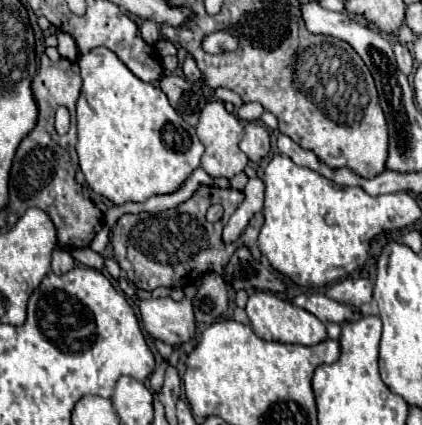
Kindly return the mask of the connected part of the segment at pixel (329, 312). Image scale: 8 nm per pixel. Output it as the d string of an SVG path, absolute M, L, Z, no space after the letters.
M303 294L293 298L293 304L315 314L321 322L337 322L337 324L353 320L353 312L361 312L357 308L349 308L349 304L337 304L337 300L329 300L329 296L325 294Z

